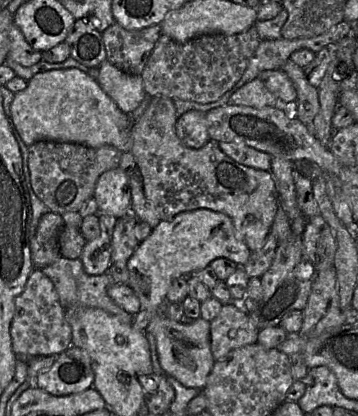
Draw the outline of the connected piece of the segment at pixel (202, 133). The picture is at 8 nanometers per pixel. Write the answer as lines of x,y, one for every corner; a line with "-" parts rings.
191,110
179,116
175,131
181,143
188,148
200,149
210,141
205,112

